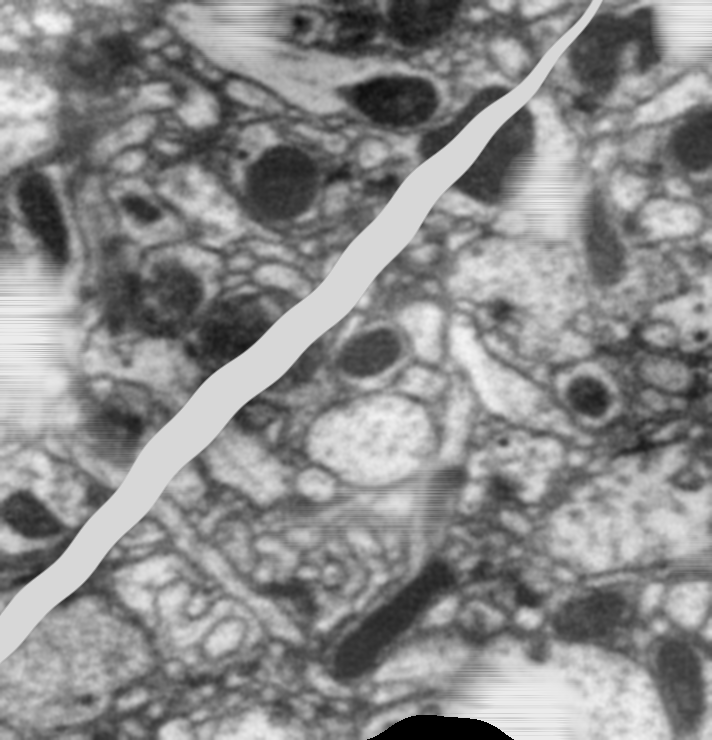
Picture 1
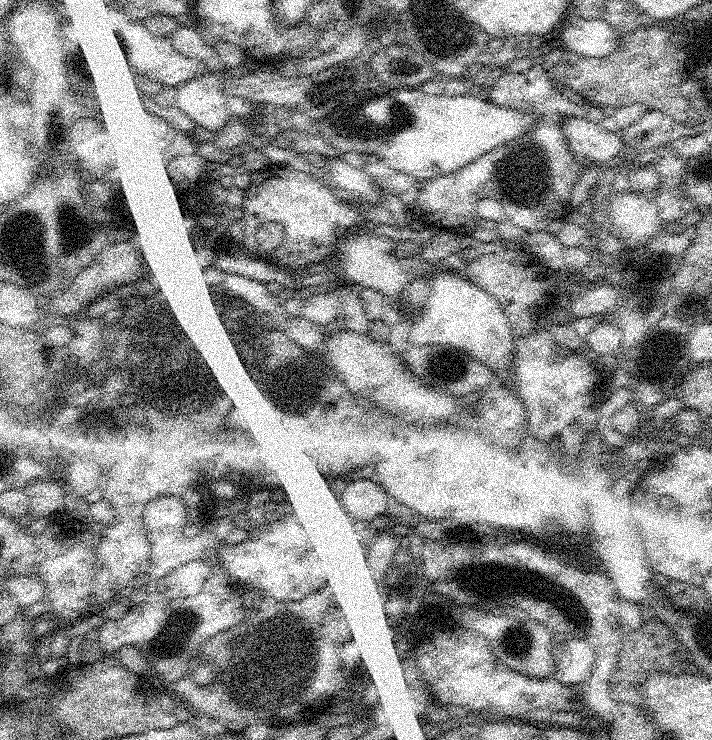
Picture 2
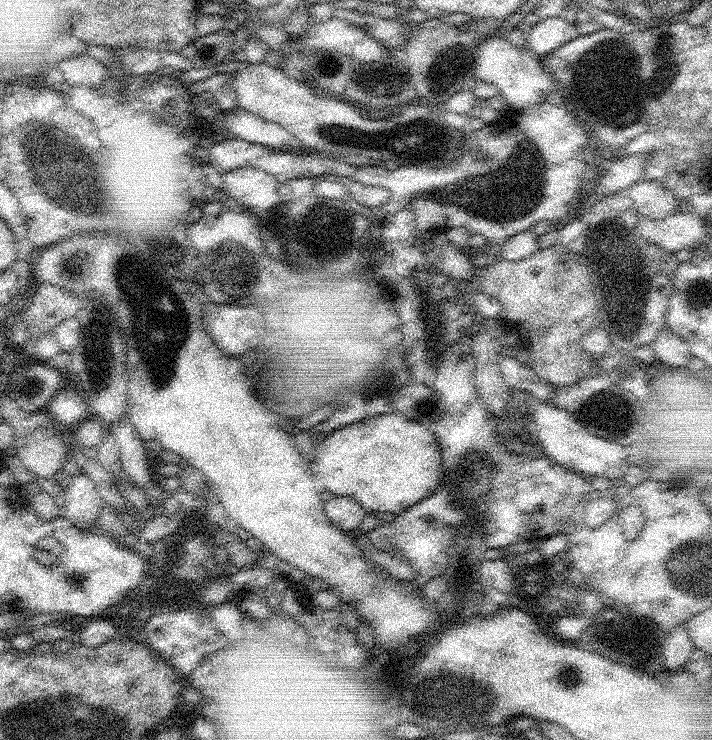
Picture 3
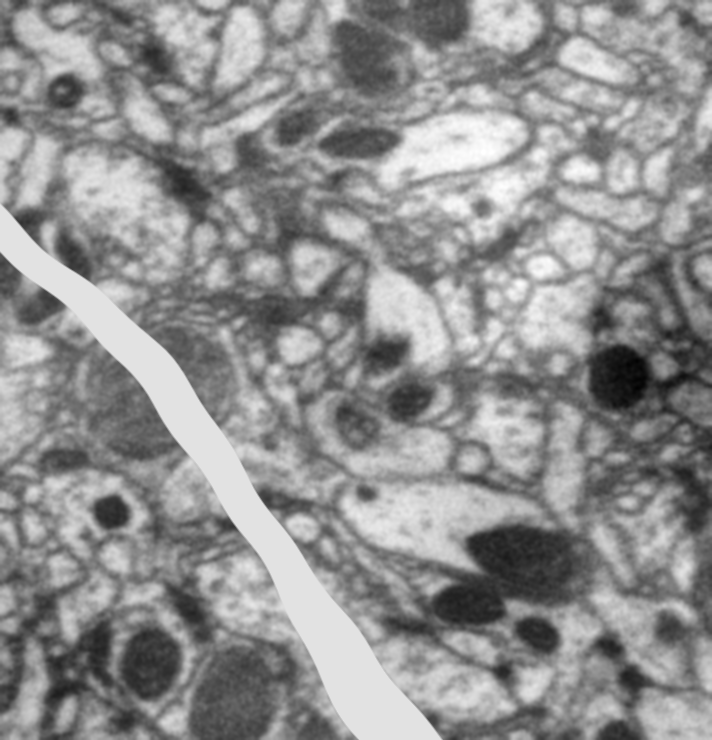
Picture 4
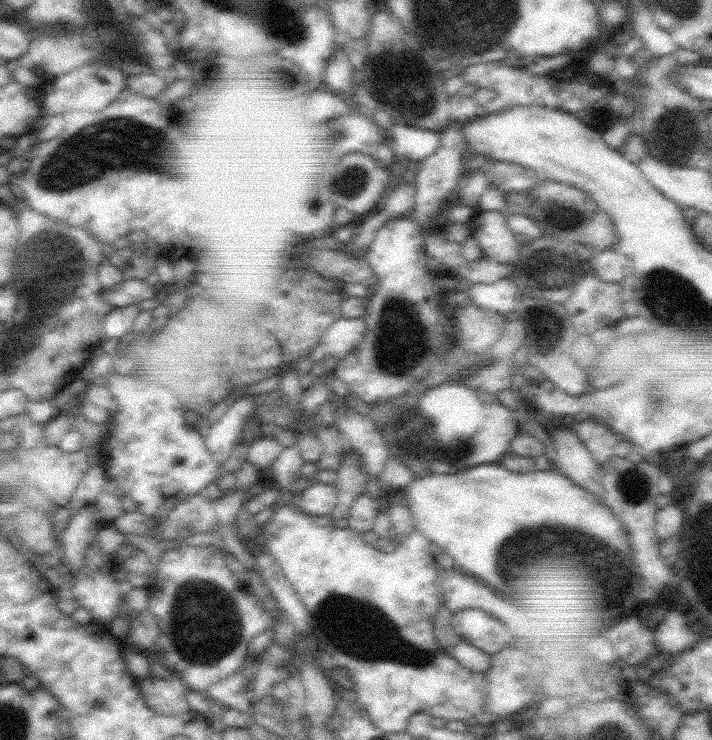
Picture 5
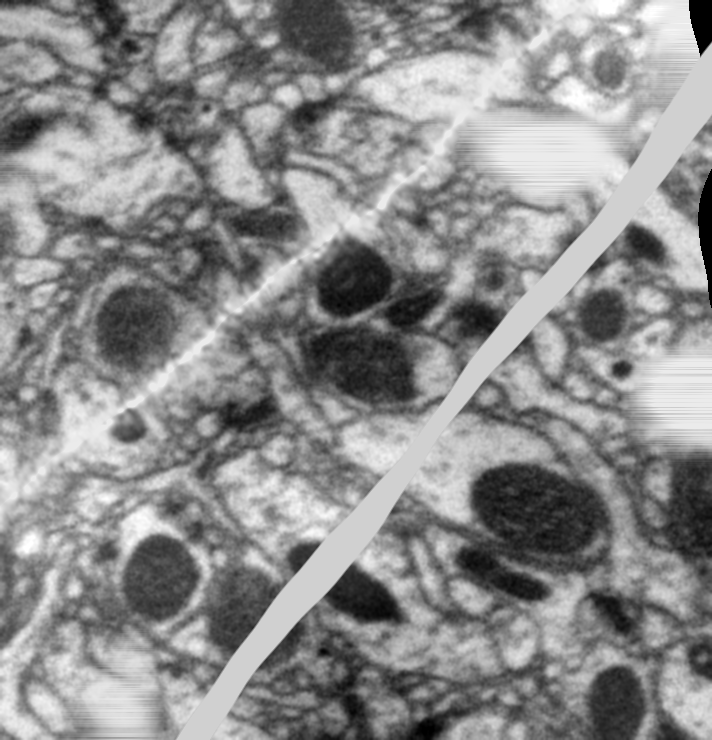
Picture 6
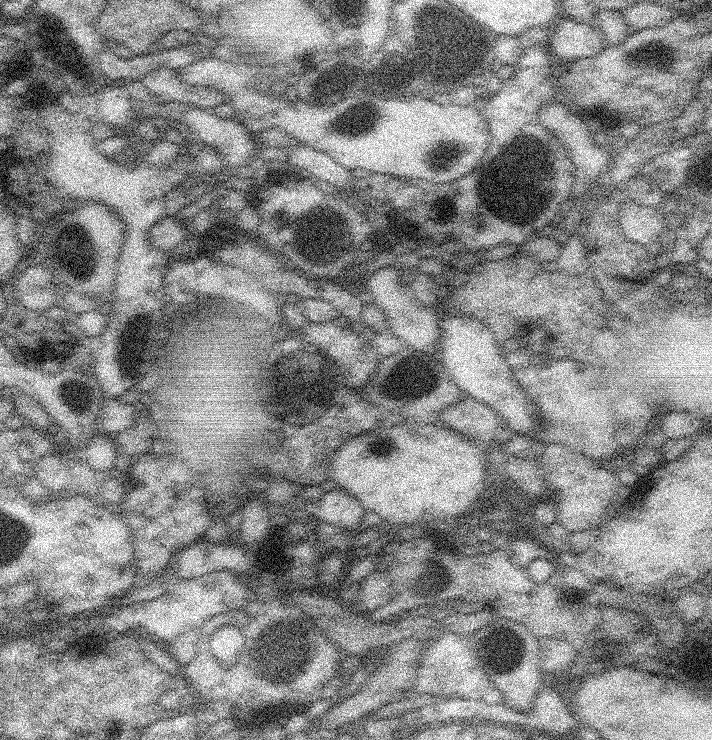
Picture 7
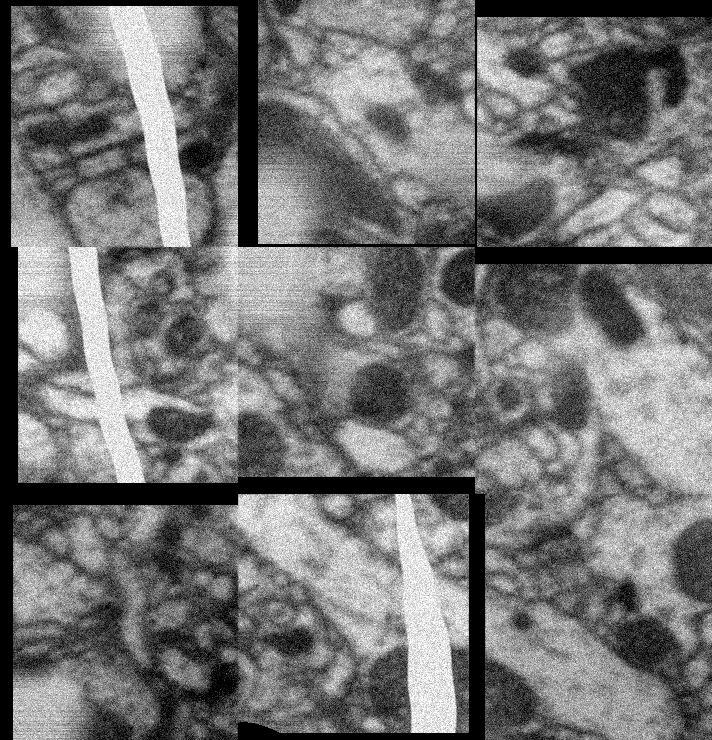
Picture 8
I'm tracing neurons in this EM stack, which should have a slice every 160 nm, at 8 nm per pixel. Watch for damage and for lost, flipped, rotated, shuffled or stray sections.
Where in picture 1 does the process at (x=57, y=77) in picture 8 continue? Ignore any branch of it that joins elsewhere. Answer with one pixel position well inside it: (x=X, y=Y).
(x=280, y=277)

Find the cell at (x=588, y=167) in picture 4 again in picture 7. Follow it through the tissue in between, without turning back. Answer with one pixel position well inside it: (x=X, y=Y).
(x=591, y=161)

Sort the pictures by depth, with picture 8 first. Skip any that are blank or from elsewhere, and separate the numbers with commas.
8, 3, 1, 7, 2, 4, 6, 5

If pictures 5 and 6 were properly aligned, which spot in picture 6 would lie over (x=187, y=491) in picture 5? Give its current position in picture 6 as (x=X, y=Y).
(x=143, y=450)

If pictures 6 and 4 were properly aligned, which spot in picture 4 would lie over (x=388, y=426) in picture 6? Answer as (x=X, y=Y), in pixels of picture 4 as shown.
(x=396, y=505)

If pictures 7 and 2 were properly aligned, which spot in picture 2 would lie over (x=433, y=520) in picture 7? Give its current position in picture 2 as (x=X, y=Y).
(x=461, y=514)

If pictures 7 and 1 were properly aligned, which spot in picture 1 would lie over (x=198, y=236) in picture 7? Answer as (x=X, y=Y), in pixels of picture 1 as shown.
(x=155, y=177)

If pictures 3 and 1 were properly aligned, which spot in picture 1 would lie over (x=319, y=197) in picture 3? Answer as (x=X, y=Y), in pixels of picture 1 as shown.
(x=280, y=145)

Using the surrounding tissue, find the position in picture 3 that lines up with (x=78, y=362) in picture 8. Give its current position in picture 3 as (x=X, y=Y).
(x=310, y=125)

